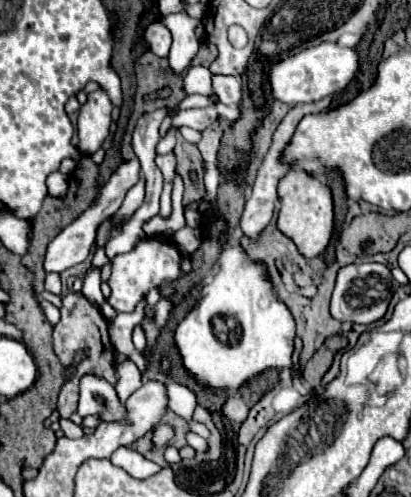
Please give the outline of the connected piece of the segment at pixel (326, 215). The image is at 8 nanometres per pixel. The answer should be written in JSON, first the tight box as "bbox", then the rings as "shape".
{"bbox":[277,169,333,259],"shape":[[[291,169],[291,173],[287,173],[283,181],[279,181],[277,193],[281,203],[277,215],[277,229],[297,245],[303,257],[313,259],[321,255],[329,245],[333,233],[333,199],[329,187],[301,169]]]}

